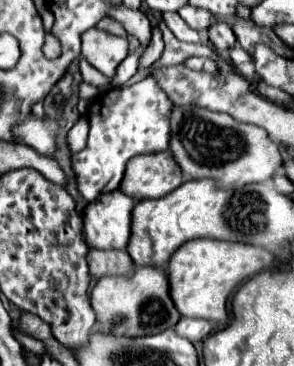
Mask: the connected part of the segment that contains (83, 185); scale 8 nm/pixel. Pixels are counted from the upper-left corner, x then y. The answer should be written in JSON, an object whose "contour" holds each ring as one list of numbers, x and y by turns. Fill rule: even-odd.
{"contour":[[152,76,132,86,123,89,112,88,92,98,88,108,88,124,90,124,88,144,82,152,72,154,72,170,76,176,78,192,84,196,86,202,92,202,104,192,116,190,124,176,126,162,130,158,138,154,168,150,170,108,172,102,164,94,164,90,160,90,158,82]]}

